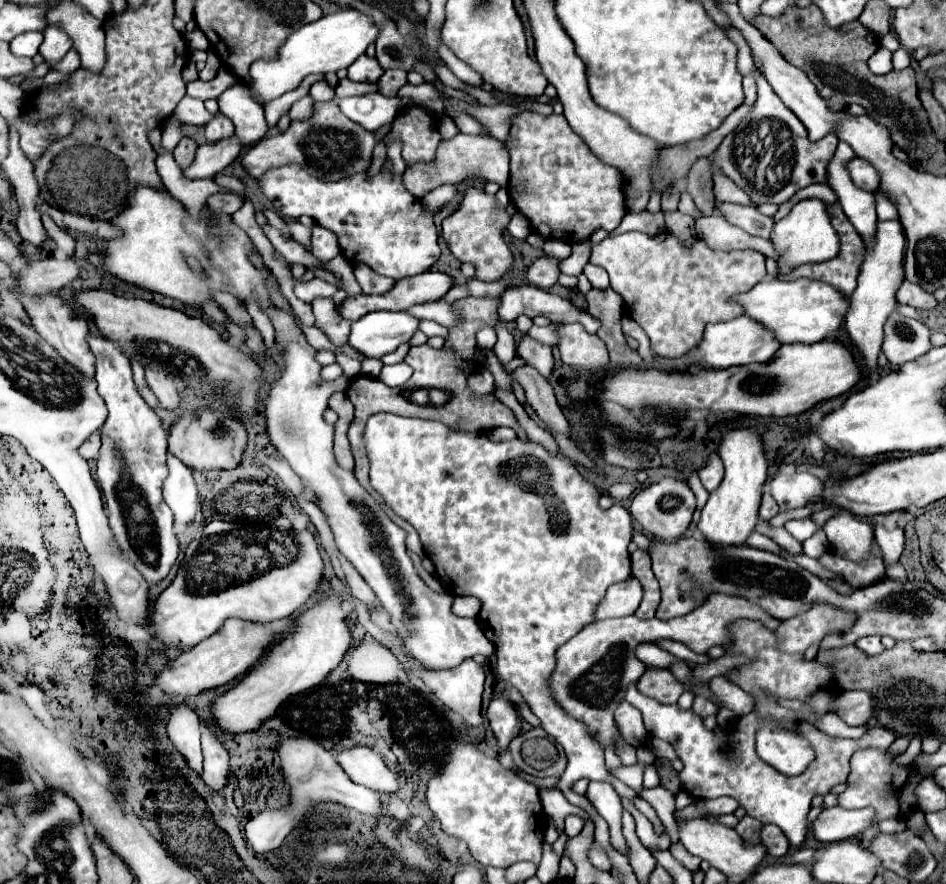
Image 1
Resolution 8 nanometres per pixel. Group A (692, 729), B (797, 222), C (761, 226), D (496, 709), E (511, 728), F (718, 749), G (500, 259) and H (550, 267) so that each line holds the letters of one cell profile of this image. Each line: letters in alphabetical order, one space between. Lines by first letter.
A F
B
C
D E
G
H

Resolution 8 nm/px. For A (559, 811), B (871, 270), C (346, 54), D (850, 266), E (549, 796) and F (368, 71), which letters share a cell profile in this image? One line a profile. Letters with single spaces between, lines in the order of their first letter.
A E
B
C
D
F

